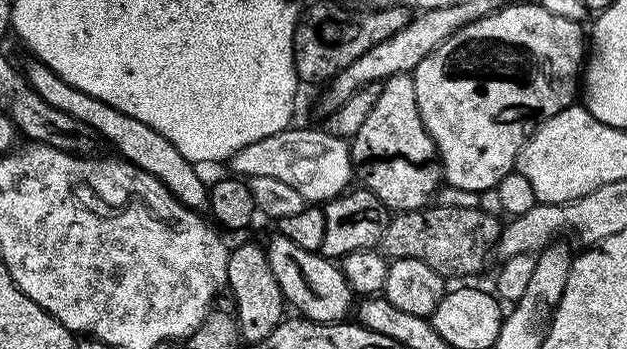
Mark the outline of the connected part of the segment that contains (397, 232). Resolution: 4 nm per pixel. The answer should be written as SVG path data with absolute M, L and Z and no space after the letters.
M428 205L422 211L404 211L392 214L383 234L381 250L388 260L416 259L425 261L429 269L439 275L450 276L451 270L471 275L487 263L491 251L496 250L501 230L500 216L490 215L479 207L435 207Z

